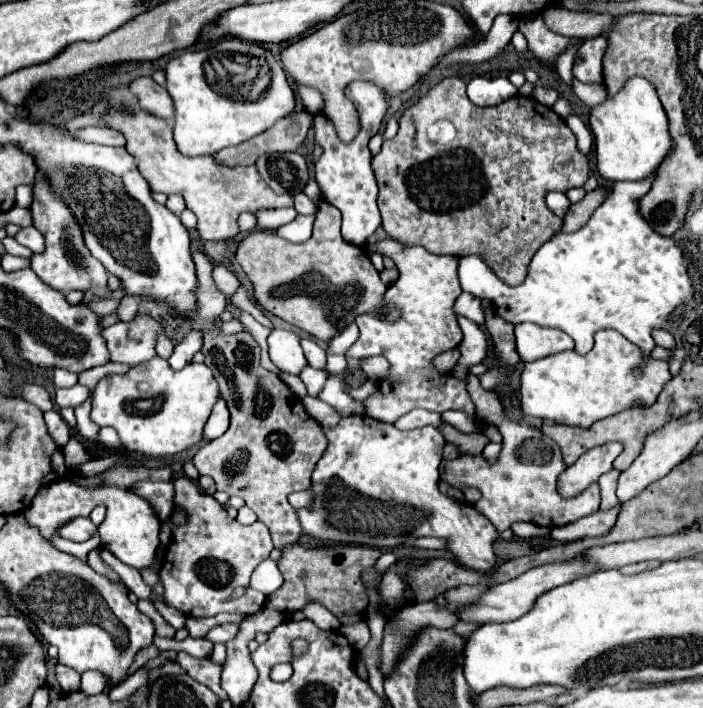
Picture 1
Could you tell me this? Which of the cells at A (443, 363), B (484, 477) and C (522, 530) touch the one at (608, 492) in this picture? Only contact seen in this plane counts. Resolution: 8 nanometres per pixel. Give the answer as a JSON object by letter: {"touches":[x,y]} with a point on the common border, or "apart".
{"A":"apart","B":{"touches":[599,493]},"C":"apart"}

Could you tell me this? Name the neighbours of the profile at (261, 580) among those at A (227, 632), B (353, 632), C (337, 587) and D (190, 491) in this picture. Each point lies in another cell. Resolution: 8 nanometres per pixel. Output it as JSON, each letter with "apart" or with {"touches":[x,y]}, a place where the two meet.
{"A":"apart","B":"apart","C":{"touches":[282,582]},"D":{"touches":[250,578]}}

